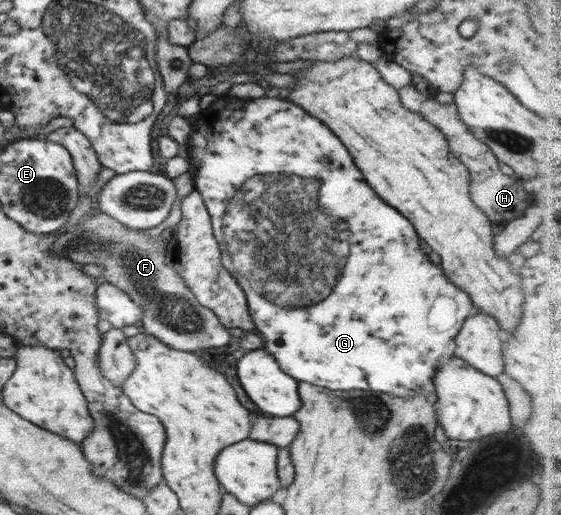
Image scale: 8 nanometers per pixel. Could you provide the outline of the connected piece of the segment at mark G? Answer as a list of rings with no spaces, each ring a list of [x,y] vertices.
[[[228,94],[216,99],[216,102],[197,115],[197,121],[192,124],[188,139],[188,161],[193,166],[193,169],[189,168],[188,171],[193,171],[194,189],[201,194],[211,216],[211,227],[213,235],[219,242],[221,261],[233,277],[239,277],[244,282],[242,290],[247,298],[249,313],[255,326],[254,331],[263,337],[263,348],[271,353],[279,367],[298,382],[310,382],[328,390],[374,390],[374,392],[406,397],[412,396],[424,382],[430,382],[440,362],[452,357],[453,346],[450,344],[462,328],[464,321],[470,316],[470,312],[475,311],[475,306],[468,293],[450,282],[444,269],[434,266],[428,255],[420,249],[420,238],[414,225],[396,209],[382,201],[366,182],[349,150],[342,146],[338,136],[332,134],[332,130],[326,128],[321,120],[310,116],[300,106],[270,97],[250,99],[246,102],[244,99],[235,99]]]

